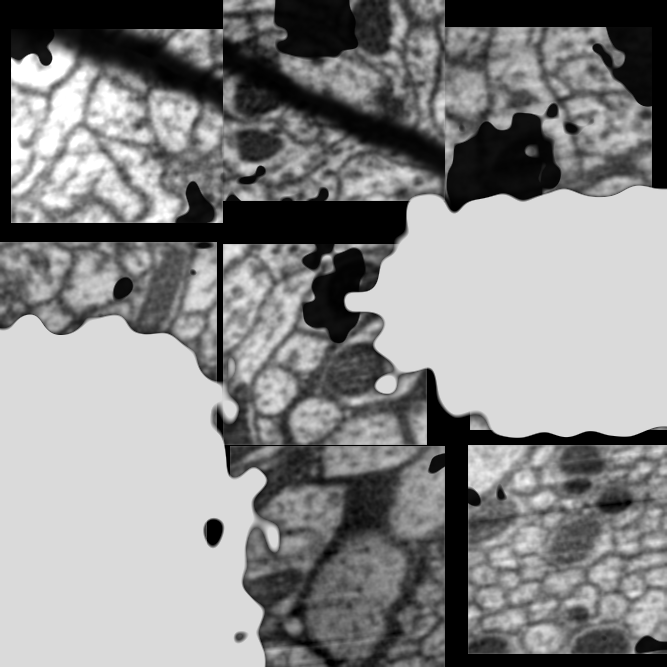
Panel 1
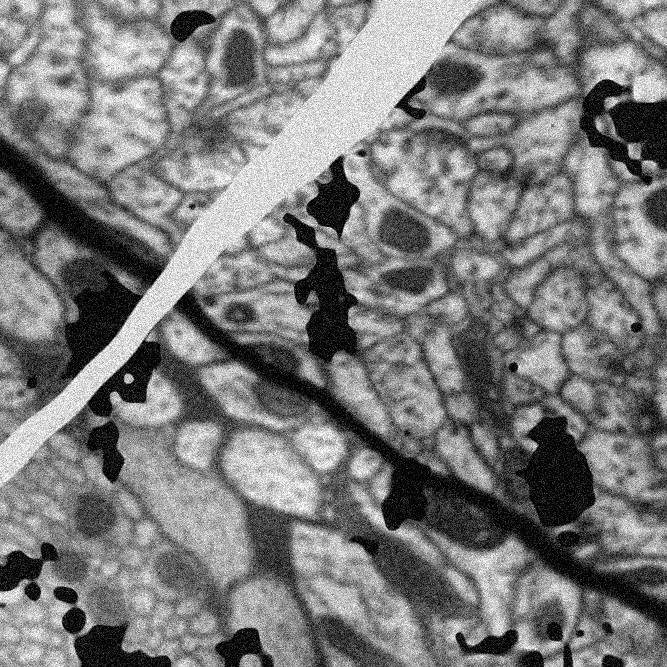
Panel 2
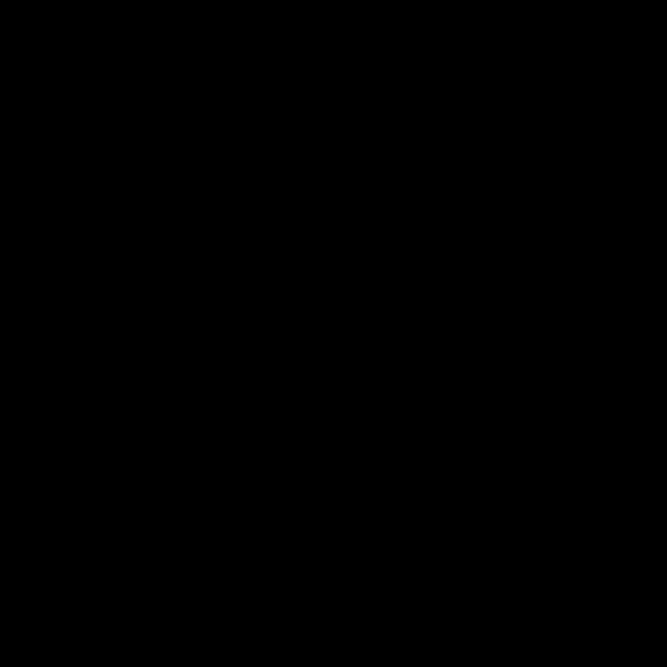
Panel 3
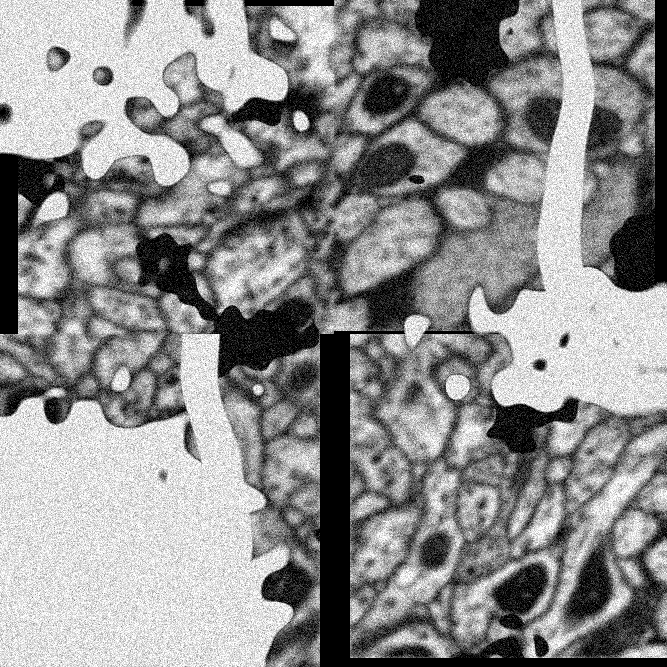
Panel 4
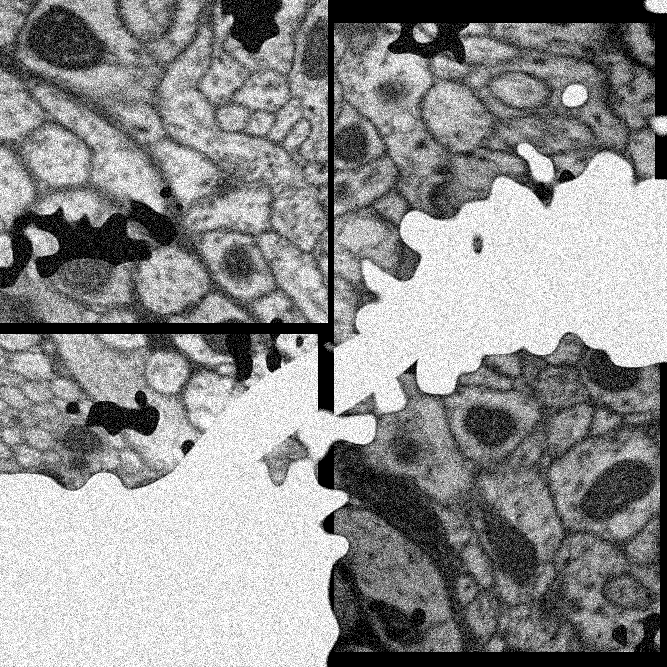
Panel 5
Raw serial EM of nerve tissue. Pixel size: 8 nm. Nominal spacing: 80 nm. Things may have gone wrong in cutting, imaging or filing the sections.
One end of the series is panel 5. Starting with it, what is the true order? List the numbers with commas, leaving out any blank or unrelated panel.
5, 4, 1, 2

